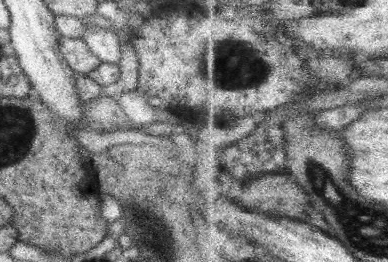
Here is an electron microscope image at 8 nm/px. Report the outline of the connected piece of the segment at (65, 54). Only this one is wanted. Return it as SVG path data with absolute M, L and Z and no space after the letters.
M59 37L58 50L67 65L76 73L85 75L101 63L80 39Z

